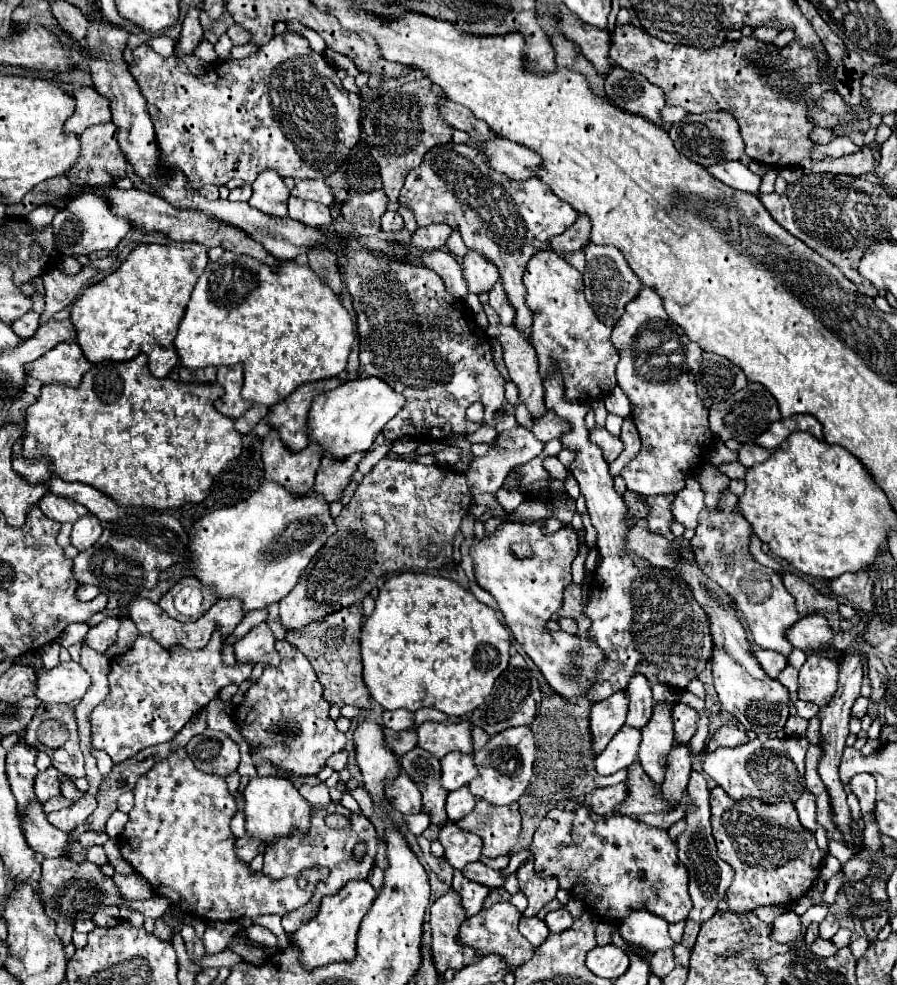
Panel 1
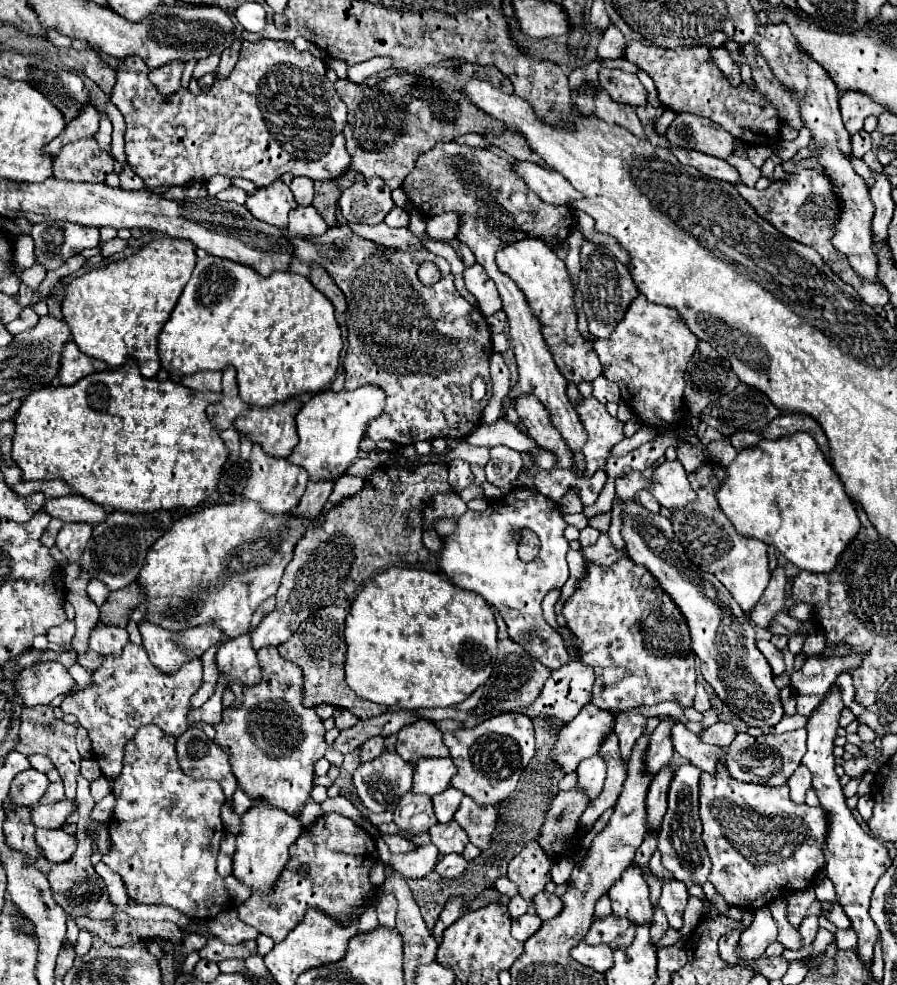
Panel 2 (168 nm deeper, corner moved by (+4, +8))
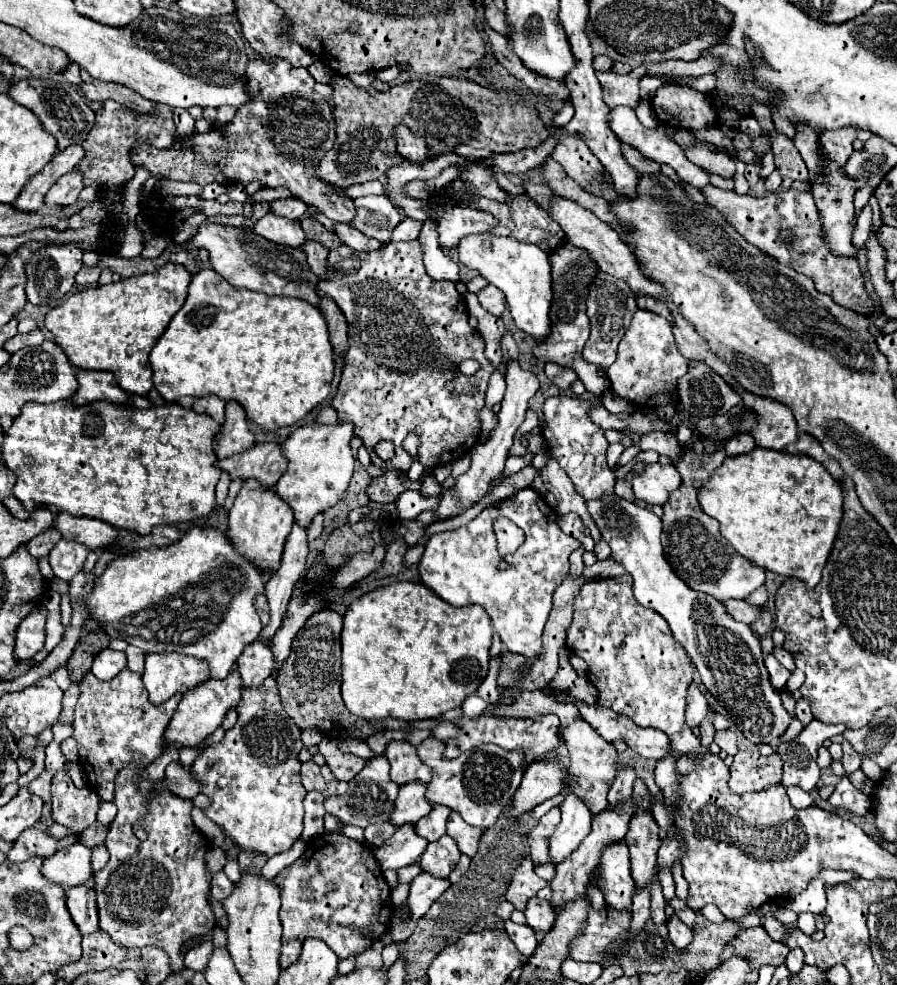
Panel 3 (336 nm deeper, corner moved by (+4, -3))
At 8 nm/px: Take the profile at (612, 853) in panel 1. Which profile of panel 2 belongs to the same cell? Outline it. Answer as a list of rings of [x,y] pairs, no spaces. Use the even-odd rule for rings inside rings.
[[[669,881],[663,883],[663,893],[659,897],[659,907],[665,911],[669,925],[673,929],[681,929],[683,927],[683,911],[687,905],[687,887],[681,881]]]

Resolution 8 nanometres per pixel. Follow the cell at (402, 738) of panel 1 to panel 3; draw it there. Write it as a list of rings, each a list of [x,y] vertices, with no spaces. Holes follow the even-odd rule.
[[[325,736],[319,742],[319,752],[325,758],[327,766],[331,768],[331,772],[335,774],[335,778],[349,782],[365,766],[367,760],[363,760],[363,758],[359,758],[355,754],[343,754],[337,744],[339,744],[337,740]]]

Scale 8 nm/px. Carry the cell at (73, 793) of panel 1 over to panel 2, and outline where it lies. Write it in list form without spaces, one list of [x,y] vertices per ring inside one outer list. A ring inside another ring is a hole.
[[[31,755],[31,757],[29,757],[29,763],[31,763],[33,769],[37,769],[37,771],[41,771],[41,773],[47,773],[49,769],[53,769],[51,761],[49,761],[47,757],[43,757],[43,755]]]

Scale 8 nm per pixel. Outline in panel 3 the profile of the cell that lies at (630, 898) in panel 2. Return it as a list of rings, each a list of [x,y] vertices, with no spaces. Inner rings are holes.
[[[625,842],[605,848],[599,866],[601,866],[599,890],[603,892],[607,904],[615,910],[625,910],[627,906],[631,906],[635,880],[631,876],[629,850]]]

